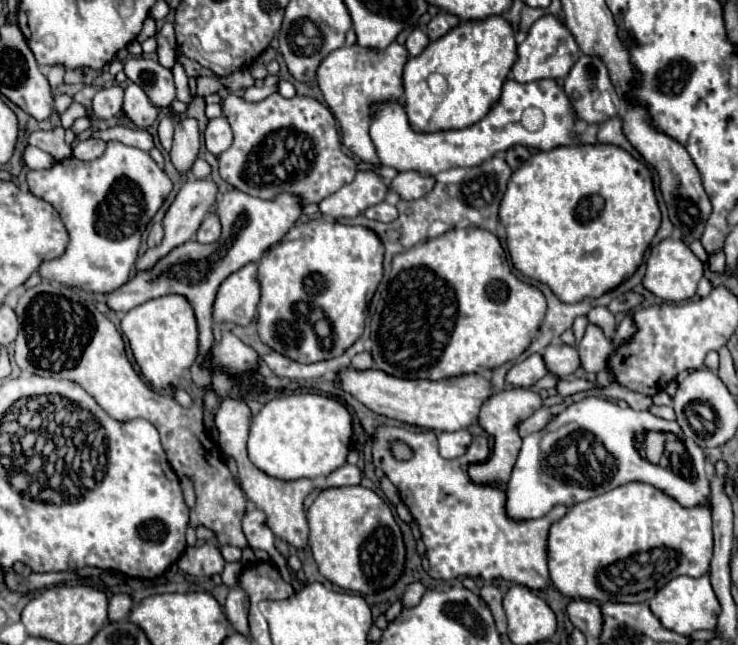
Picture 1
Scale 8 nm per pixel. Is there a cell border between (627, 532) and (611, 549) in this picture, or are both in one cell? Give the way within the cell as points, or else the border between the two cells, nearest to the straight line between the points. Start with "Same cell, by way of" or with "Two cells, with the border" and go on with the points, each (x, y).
Same cell, by way of (615, 545)

